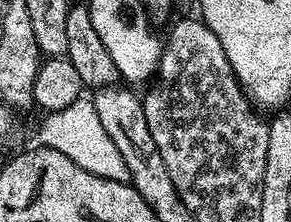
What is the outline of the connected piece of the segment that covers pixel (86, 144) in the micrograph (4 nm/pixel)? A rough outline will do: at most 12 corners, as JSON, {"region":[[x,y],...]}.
{"region":[[94,103],[47,114],[39,144],[78,167],[128,181],[126,159]]}

